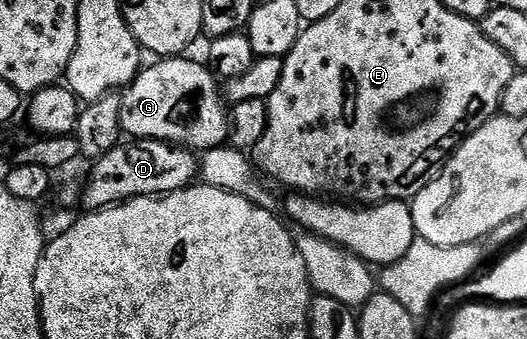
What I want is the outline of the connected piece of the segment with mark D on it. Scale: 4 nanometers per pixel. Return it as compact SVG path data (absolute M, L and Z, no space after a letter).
M164 140L122 142L106 156L100 156L92 167L93 173L85 184L85 192L83 188L79 196L79 204L85 207L86 213L112 208L114 204L124 204L137 196L163 196L167 192L180 192L190 187L199 176L198 157L190 149Z

